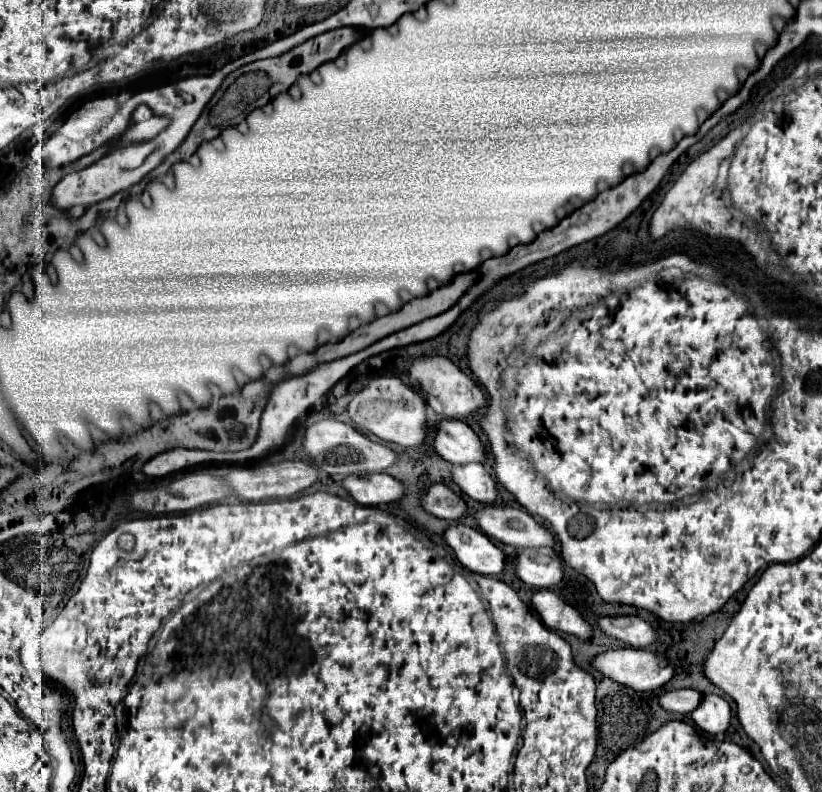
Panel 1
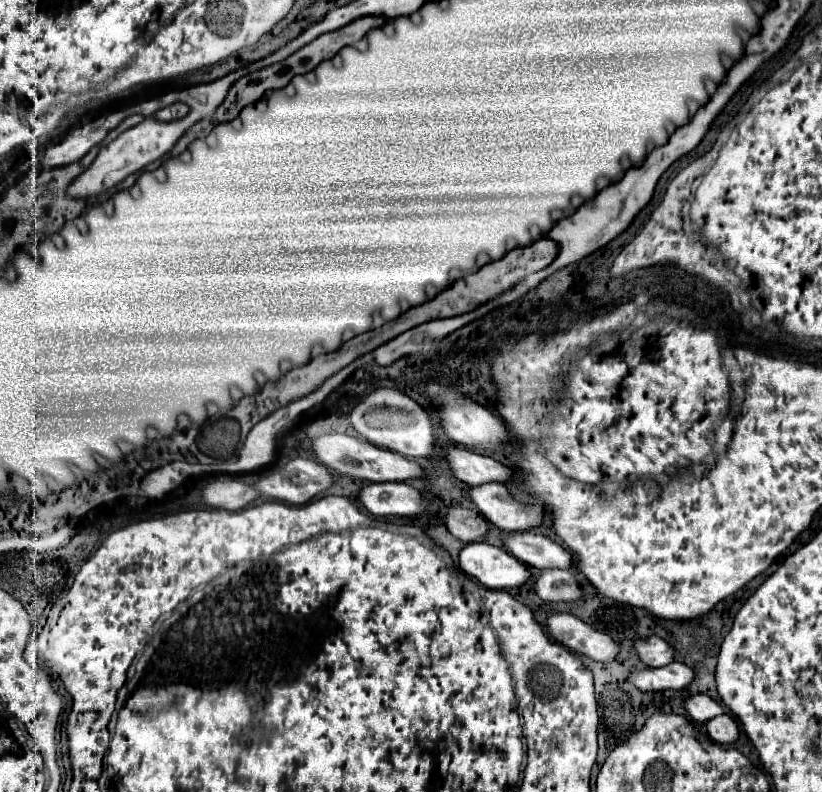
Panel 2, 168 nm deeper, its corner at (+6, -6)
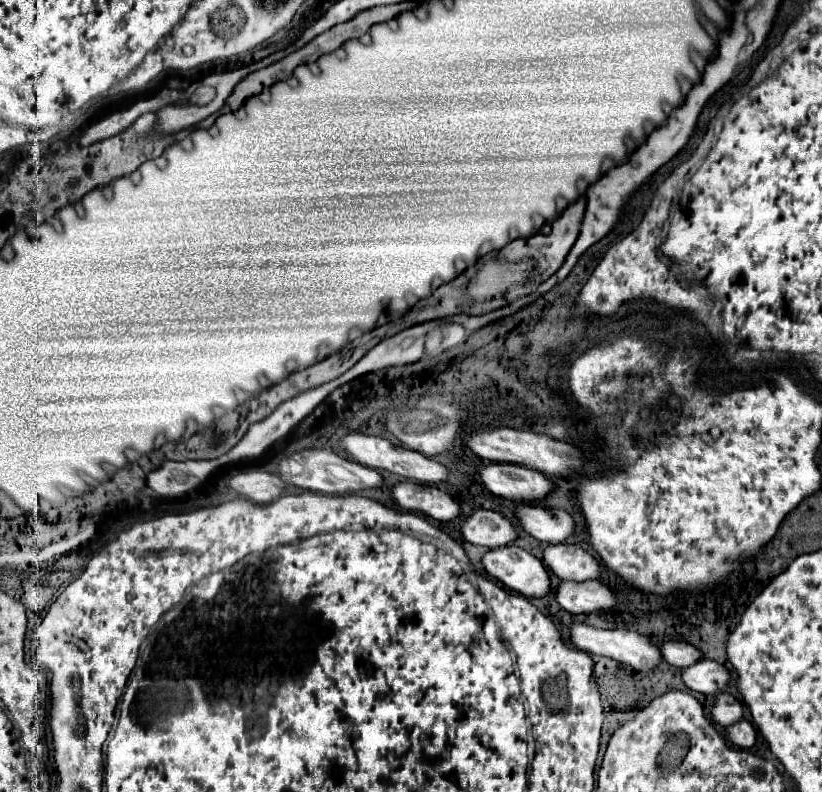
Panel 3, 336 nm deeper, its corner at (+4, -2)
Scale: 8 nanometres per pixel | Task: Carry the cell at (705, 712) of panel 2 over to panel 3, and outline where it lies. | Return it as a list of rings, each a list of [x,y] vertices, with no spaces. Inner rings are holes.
[[[721,692],[715,696],[711,718],[719,726],[731,726],[743,718],[743,704],[733,694]]]

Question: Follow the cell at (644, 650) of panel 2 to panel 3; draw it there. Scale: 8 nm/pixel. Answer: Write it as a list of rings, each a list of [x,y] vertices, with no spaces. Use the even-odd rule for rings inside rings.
[[[665,642],[661,646],[661,652],[663,652],[663,660],[677,668],[689,668],[697,660],[703,658],[701,650],[697,650],[695,646],[687,644],[687,642]]]

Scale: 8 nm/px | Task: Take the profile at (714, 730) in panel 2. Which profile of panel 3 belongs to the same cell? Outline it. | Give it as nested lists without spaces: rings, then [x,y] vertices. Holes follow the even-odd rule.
[[[747,720],[731,724],[729,728],[725,728],[725,734],[739,748],[751,748],[757,742],[757,730]]]

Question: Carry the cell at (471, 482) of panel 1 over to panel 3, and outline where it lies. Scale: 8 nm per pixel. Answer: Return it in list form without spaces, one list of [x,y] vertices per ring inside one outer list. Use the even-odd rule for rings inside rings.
[[[519,504],[517,518],[525,532],[547,544],[563,544],[575,532],[575,520],[571,514],[543,504]]]

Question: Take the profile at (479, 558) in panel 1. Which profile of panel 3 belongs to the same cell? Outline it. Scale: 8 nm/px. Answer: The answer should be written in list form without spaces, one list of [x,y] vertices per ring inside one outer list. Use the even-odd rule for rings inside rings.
[[[505,546],[487,552],[483,556],[483,566],[491,578],[497,578],[507,588],[527,598],[543,598],[551,590],[545,564],[519,546]]]

